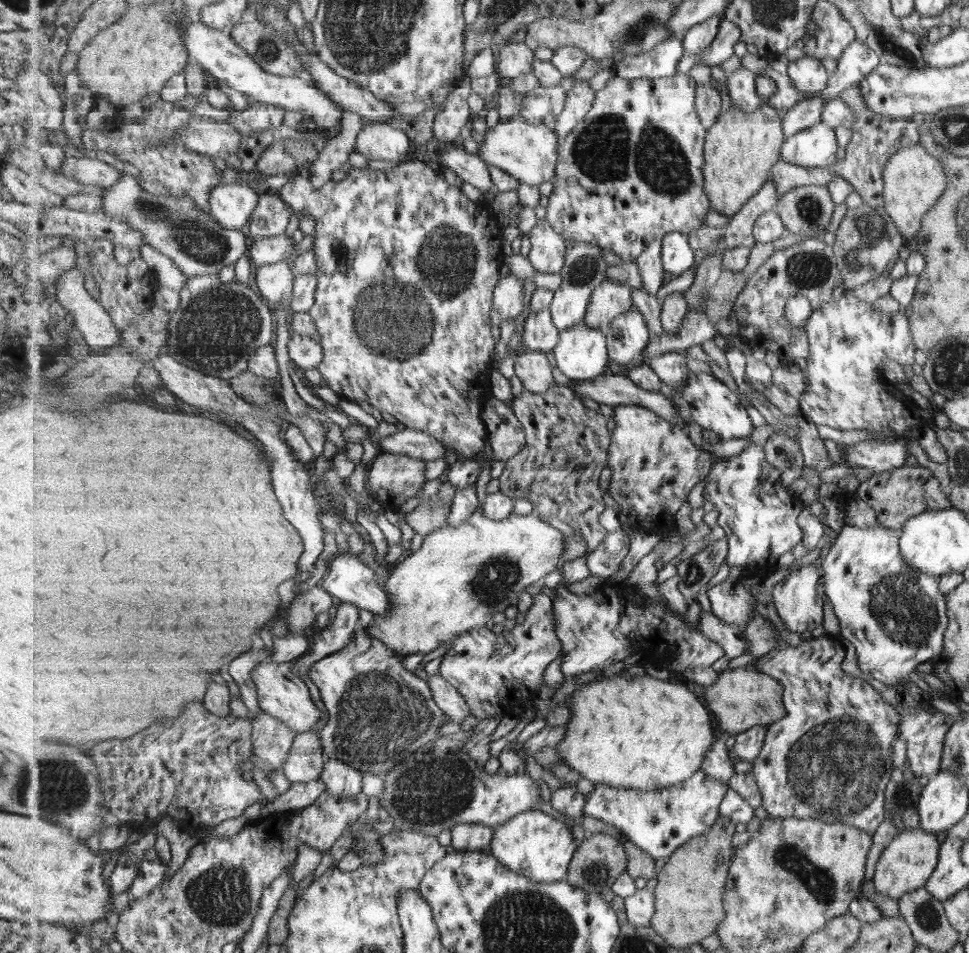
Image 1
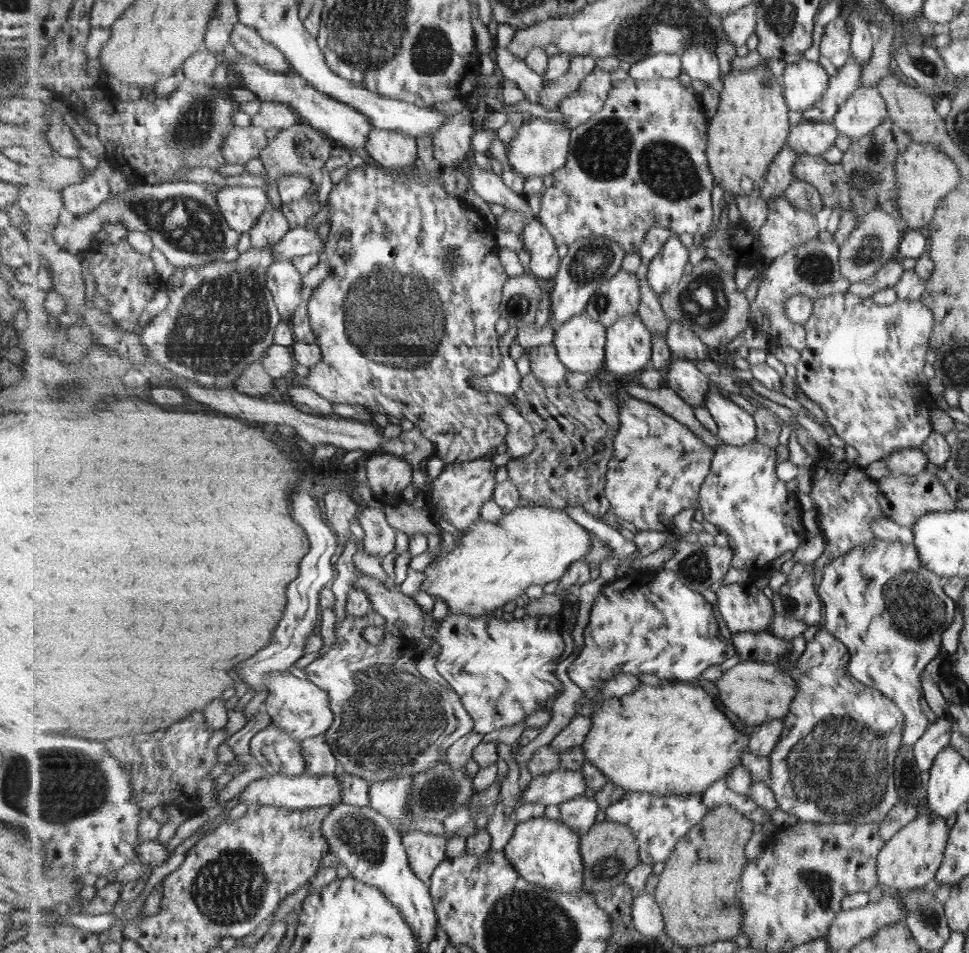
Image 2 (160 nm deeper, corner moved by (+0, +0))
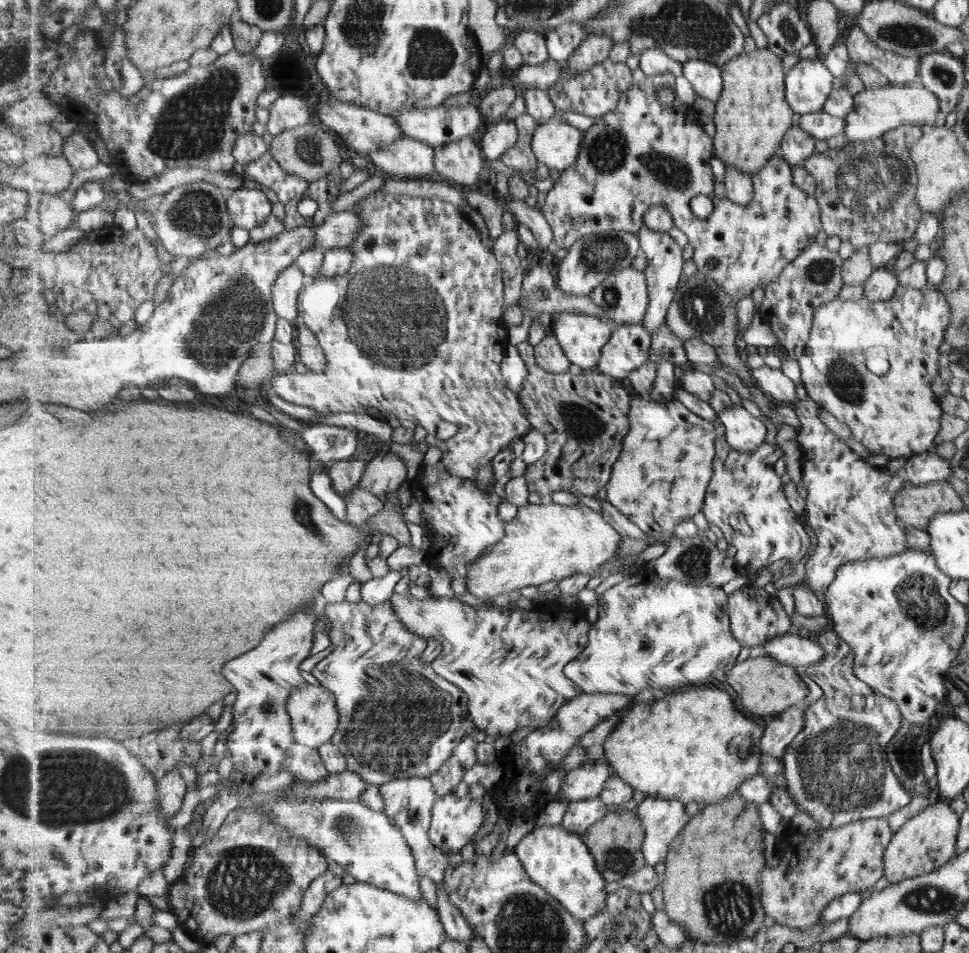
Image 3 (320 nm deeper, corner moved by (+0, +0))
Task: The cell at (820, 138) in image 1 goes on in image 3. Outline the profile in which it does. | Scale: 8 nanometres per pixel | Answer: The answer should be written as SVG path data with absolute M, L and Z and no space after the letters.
M820 111L803 115L797 128L812 134L817 140L829 142L837 135L846 134L846 126L845 117L831 116L827 112Z

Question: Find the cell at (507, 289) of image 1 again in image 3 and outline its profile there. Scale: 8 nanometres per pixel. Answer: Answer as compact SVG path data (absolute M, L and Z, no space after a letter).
M537 266L525 274L523 296L519 302L535 318L544 318L561 312L579 312L607 320L603 309L590 296L567 294L555 283L555 276L547 266Z

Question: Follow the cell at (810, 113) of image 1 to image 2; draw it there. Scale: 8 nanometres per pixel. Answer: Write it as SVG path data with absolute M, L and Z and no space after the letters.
M850 53L847 64L841 66L835 76L829 76L829 88L824 92L824 97L802 114L802 120L832 122L843 104L860 88L863 67Z

